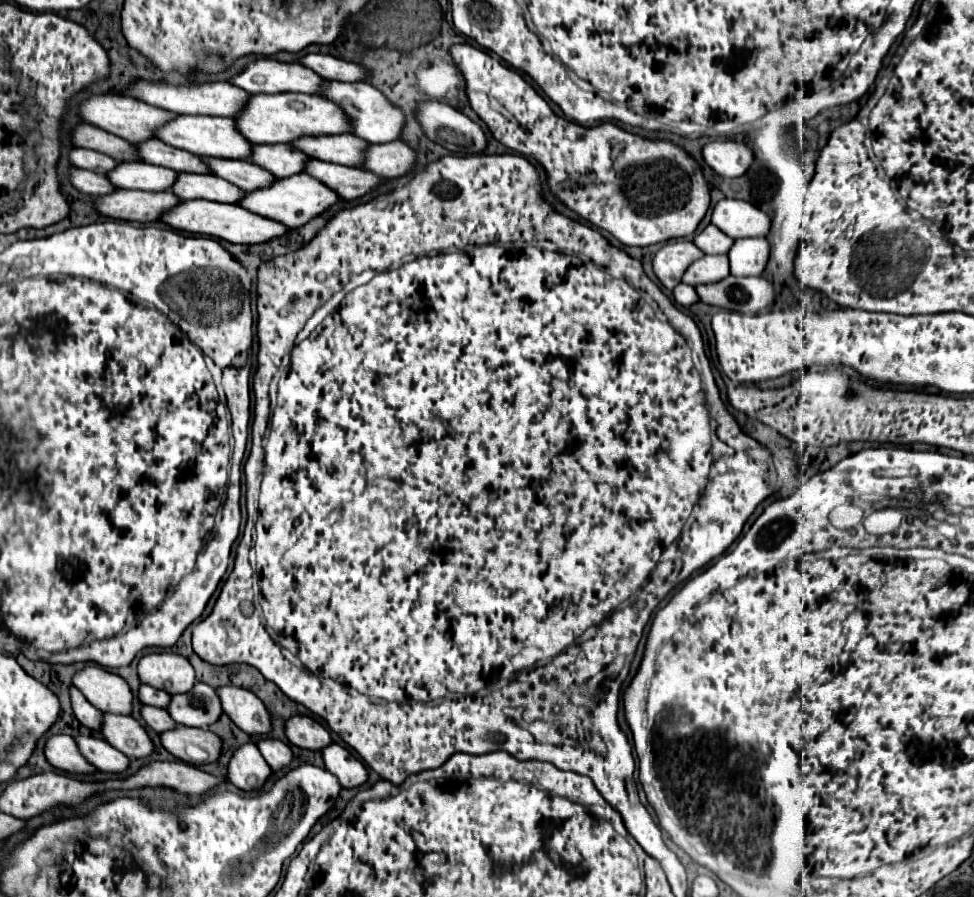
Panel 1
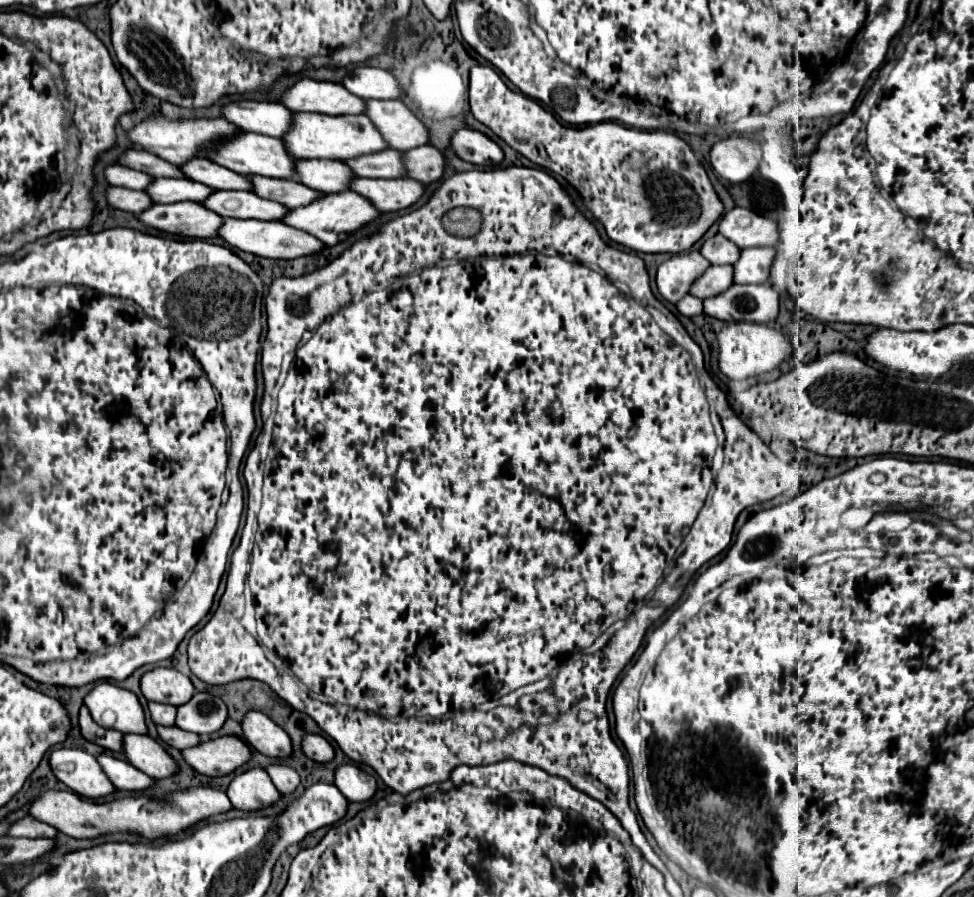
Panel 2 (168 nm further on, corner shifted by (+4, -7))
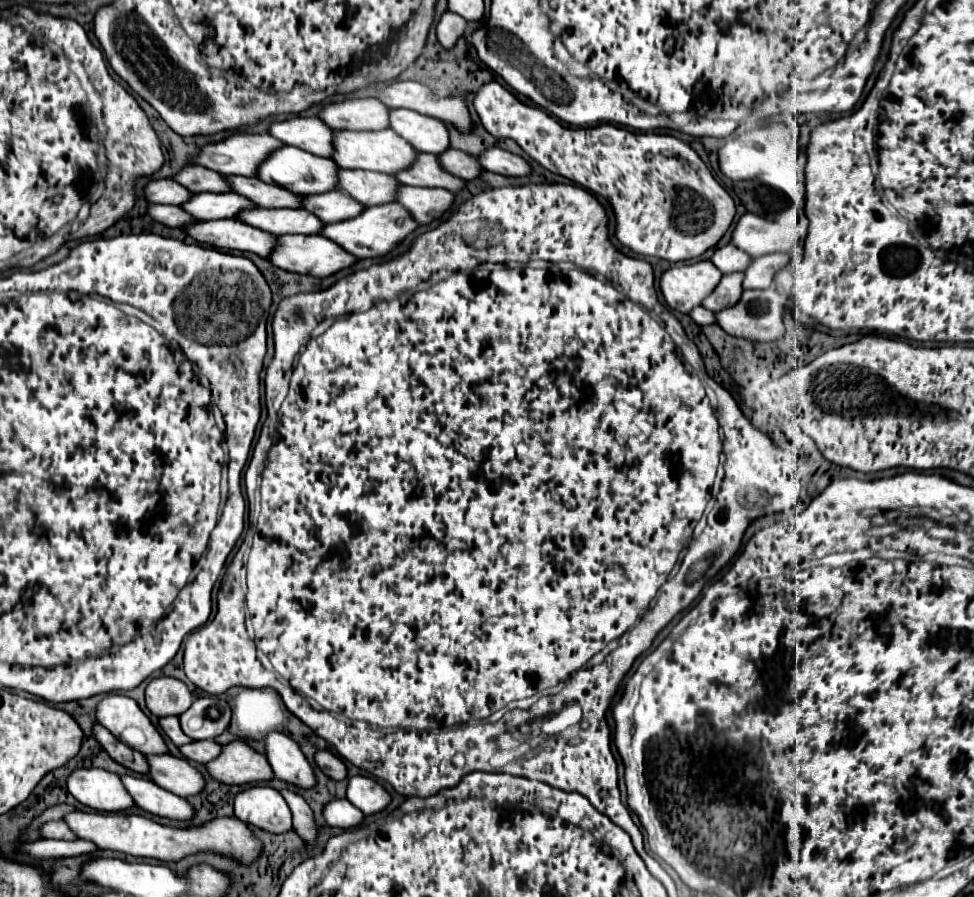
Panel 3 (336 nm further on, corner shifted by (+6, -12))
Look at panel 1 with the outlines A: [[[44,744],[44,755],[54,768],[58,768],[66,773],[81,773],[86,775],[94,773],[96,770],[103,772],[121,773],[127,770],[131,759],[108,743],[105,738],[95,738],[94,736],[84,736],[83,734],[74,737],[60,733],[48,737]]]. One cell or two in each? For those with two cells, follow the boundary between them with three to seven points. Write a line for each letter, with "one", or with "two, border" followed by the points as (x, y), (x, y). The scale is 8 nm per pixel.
A: two, border (73, 737), (79, 752), (97, 769)

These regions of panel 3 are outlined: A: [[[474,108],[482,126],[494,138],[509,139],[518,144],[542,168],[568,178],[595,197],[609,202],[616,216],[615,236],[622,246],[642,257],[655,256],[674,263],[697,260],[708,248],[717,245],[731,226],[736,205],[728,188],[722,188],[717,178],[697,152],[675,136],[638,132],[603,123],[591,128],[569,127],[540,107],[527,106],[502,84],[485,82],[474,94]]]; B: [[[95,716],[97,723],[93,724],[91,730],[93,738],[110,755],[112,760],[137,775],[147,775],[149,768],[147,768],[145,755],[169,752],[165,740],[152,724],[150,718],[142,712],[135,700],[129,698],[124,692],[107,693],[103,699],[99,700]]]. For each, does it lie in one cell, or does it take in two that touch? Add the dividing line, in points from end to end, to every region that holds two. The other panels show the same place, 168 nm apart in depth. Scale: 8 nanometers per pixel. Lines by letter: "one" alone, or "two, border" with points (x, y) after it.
A: one
B: two, border (97, 723), (131, 747), (145, 754)

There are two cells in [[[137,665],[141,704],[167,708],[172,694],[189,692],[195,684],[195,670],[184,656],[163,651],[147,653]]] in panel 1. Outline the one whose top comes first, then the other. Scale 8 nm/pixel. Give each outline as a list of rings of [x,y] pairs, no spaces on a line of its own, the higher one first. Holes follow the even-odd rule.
[[[163,651],[147,653],[137,665],[140,683],[164,692],[182,694],[189,692],[195,684],[195,670],[184,656]]]
[[[140,683],[140,689],[138,690],[138,698],[141,704],[149,704],[152,707],[167,708],[170,703],[171,695],[169,692],[164,692],[152,686]]]

